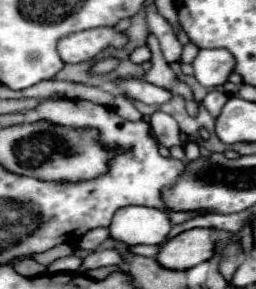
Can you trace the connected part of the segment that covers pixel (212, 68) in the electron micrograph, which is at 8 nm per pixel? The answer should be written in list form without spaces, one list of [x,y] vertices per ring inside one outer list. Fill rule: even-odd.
[[[200,49],[196,59],[194,59],[194,77],[204,85],[204,87],[216,87],[228,81],[228,75],[234,71],[234,57],[228,49]]]

